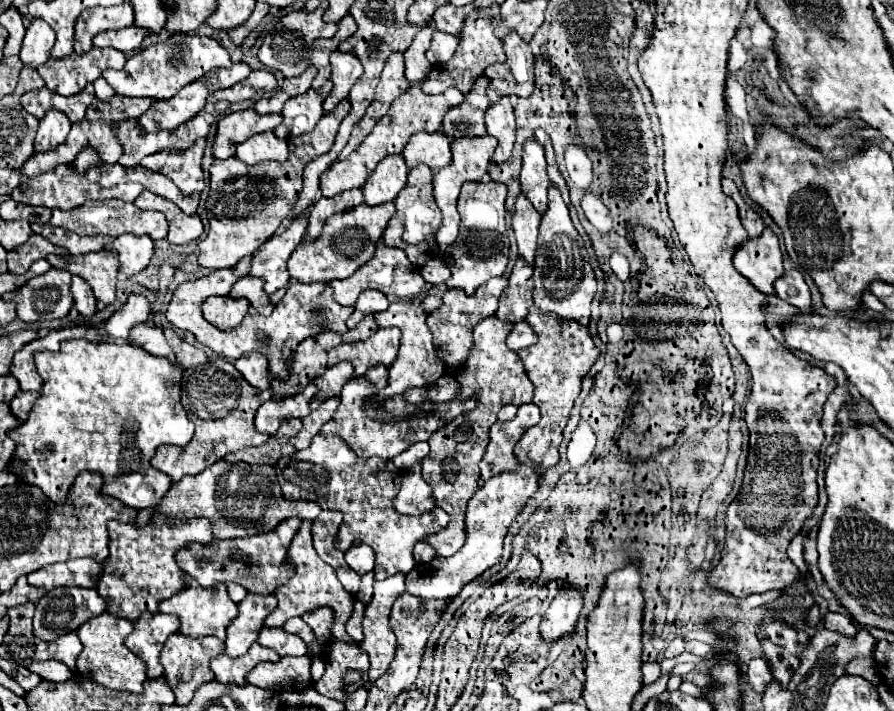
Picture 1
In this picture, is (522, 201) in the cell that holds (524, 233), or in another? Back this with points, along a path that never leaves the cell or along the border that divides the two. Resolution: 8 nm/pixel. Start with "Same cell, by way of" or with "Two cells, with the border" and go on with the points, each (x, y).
Same cell, by way of (527, 217)

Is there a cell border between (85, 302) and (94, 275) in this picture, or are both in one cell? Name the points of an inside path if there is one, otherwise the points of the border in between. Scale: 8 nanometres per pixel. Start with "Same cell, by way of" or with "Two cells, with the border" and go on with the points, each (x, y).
Two cells, with the border (72, 276), (78, 275), (89, 284), (89, 287), (93, 290), (96, 304), (100, 307)

